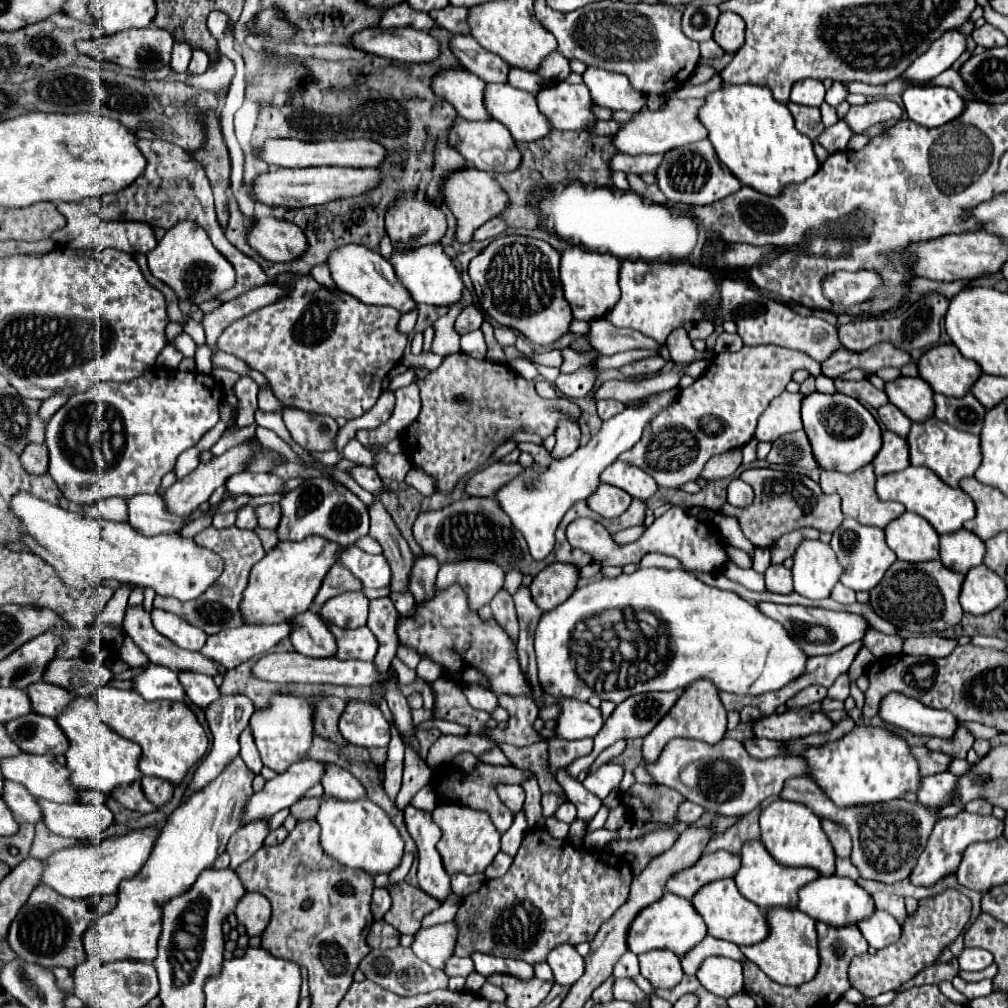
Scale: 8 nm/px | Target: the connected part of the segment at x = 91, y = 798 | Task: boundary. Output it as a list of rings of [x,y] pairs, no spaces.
[[[83,790],[81,791],[81,802],[89,803],[93,805],[105,804],[107,796],[103,793],[92,791],[92,790]]]

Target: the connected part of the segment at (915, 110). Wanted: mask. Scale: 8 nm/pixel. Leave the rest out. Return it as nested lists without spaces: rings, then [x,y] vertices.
[[[913,86],[905,90],[903,104],[909,120],[935,128],[957,118],[963,112],[965,100],[953,88]]]

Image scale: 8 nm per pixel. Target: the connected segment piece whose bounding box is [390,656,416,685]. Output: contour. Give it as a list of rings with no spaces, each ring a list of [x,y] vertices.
[[[397,656],[391,661],[392,669],[398,674],[398,680],[403,685],[411,684],[416,678],[416,671],[407,667]]]

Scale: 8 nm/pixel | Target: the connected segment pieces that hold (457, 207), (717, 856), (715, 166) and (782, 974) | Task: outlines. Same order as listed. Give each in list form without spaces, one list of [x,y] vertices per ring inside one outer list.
[[[465,168],[463,172],[451,174],[443,186],[443,198],[445,198],[445,206],[457,216],[457,224],[459,224],[457,238],[461,242],[469,242],[471,234],[475,234],[479,226],[503,214],[503,210],[507,210],[509,206],[509,196],[499,186],[499,182],[489,172],[481,172],[475,168]]]
[[[719,850],[713,854],[701,856],[693,866],[673,874],[667,880],[665,890],[683,898],[691,898],[695,890],[699,890],[699,886],[705,886],[707,882],[725,878],[725,876],[729,878],[735,874],[735,870],[739,870],[739,856]]]
[[[709,140],[683,146],[679,150],[669,150],[663,158],[663,166],[657,170],[657,184],[669,200],[697,206],[719,202],[741,188],[741,182],[719,162],[717,152]]]
[[[775,908],[775,910],[769,910],[765,916],[767,916],[767,926],[769,926],[769,936],[763,942],[741,946],[741,952],[745,954],[745,958],[755,962],[771,980],[779,984],[799,986],[815,978],[817,968],[819,968],[815,920],[797,908],[795,910]]]

